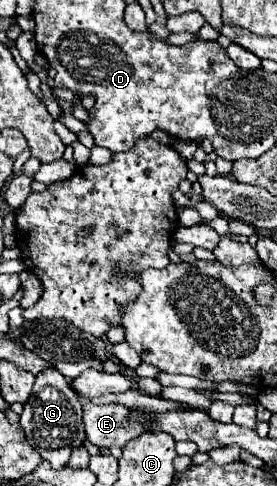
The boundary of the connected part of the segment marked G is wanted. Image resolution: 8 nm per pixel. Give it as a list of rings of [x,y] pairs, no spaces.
[[[48,368],[36,376],[32,396],[24,404],[24,412],[20,416],[20,426],[26,434],[28,444],[42,456],[42,460],[48,460],[52,468],[66,466],[72,448],[80,448],[84,444],[86,432],[82,422],[80,398],[56,368]]]

